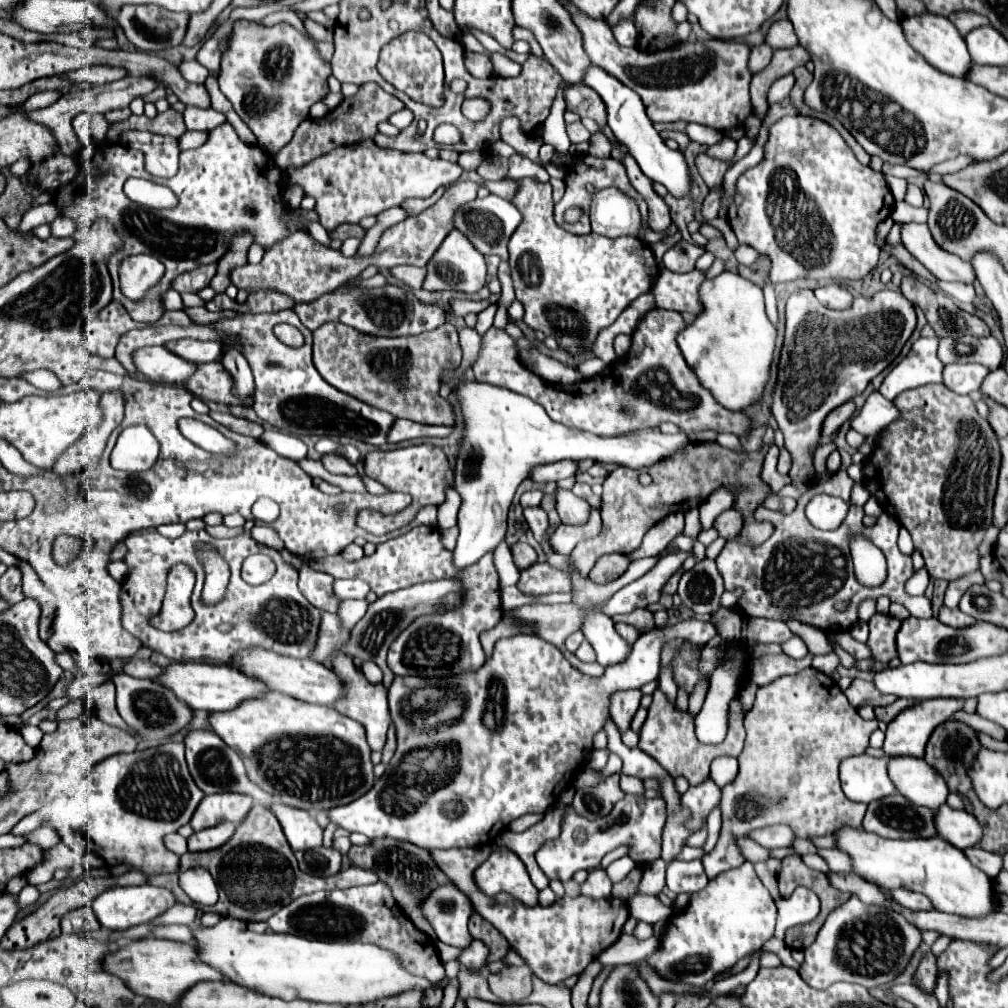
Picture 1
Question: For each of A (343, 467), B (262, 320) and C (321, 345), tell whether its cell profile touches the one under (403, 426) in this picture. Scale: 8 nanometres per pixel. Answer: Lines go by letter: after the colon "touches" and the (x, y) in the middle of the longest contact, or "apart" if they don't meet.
A: apart
B: touches (390, 430)
C: touches (425, 423)

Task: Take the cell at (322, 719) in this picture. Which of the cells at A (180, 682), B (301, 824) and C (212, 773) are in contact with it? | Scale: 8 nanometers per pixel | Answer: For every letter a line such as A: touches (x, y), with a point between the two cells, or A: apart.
A: touches (241, 703)
B: touches (294, 807)
C: touches (244, 765)

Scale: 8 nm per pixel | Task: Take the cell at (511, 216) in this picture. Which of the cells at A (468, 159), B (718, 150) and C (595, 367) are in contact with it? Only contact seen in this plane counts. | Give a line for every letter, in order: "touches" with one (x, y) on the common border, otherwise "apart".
A: apart
B: apart
C: apart

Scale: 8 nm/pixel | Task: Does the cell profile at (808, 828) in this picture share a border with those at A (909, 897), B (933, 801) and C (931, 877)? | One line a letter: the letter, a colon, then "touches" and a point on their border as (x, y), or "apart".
A: apart
B: apart
C: touches (848, 827)

